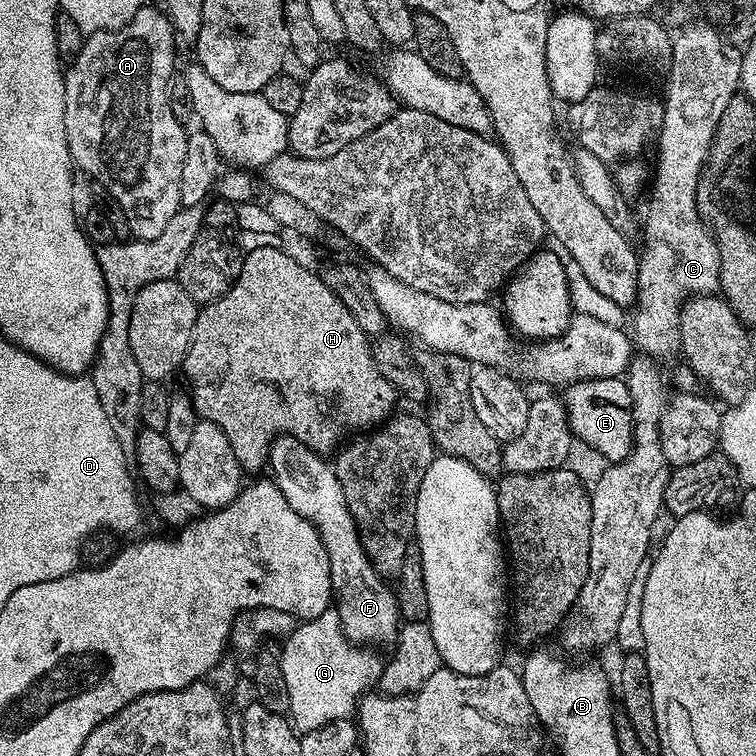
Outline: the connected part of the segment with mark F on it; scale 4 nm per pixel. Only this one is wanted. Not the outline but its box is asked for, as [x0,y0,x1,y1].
[268,434,402,646]

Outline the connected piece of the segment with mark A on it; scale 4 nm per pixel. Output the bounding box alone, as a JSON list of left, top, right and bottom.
[64,6,189,240]

